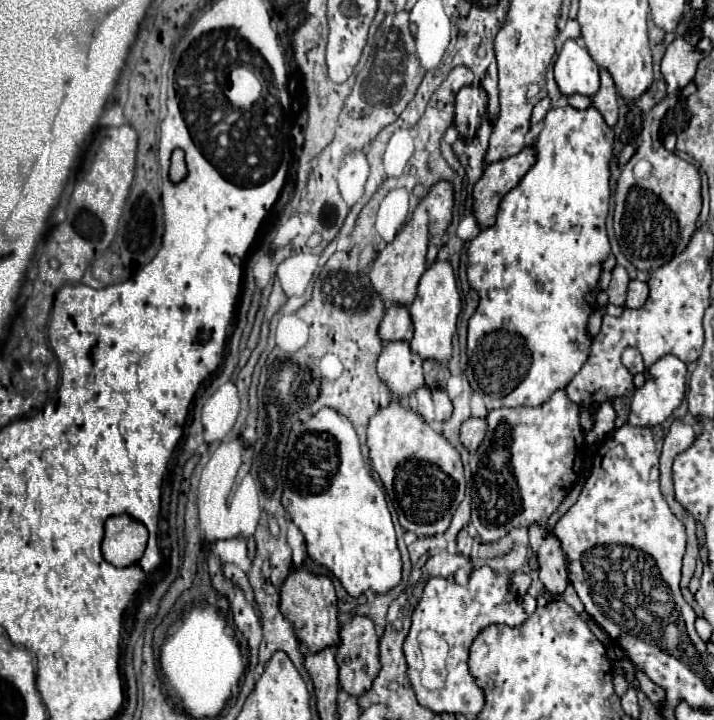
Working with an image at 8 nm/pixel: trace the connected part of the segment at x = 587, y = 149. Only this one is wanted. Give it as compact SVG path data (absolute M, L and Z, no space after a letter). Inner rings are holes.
M569 105L565 107L553 107L545 119L543 119L543 129L535 139L535 151L537 151L537 161L535 165L527 171L527 175L519 181L517 187L513 187L501 201L499 211L497 211L497 221L495 225L481 229L475 239L471 239L469 249L467 249L467 277L473 289L479 293L479 307L475 315L469 319L469 343L467 343L467 353L469 353L469 363L475 373L475 379L481 387L481 391L489 397L501 397L505 407L537 407L557 391L567 387L567 383L577 375L577 371L583 367L589 355L589 345L591 337L585 331L587 319L593 313L597 305L597 281L601 275L601 263L607 259L611 253L609 239L607 239L607 229L605 229L605 219L609 211L609 159L611 159L611 149L613 149L613 129L605 125L601 113L591 105L585 111L573 109Z

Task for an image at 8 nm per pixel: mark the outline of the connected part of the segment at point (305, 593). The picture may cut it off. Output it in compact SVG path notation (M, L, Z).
M303 567L291 569L281 585L281 613L293 623L295 635L307 645L311 653L317 653L329 645L339 643L339 623L337 623L337 597L333 583L327 575L315 575Z

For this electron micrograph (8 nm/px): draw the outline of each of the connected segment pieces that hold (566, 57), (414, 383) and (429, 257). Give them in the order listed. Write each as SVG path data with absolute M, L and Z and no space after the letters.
M567 39L563 49L559 51L557 55L557 61L555 61L555 81L559 85L559 91L569 97L569 95L587 95L587 97L593 97L599 89L599 67L597 63L591 59L587 47L583 43L579 43L577 39Z
M389 341L379 355L377 373L395 395L403 397L423 385L421 363L423 359L413 355L409 341Z
M437 181L425 199L415 207L411 219L401 227L391 243L383 251L379 251L373 267L369 271L369 279L375 291L387 303L401 303L409 305L417 295L417 283L421 275L431 267L437 259L437 251L443 245L443 237L451 223L453 213L453 185L449 181Z

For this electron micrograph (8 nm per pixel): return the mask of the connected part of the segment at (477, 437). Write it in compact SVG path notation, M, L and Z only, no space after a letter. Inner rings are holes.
M471 417L461 425L461 443L465 445L467 451L473 453L481 445L485 437L485 427L487 423L483 417Z

